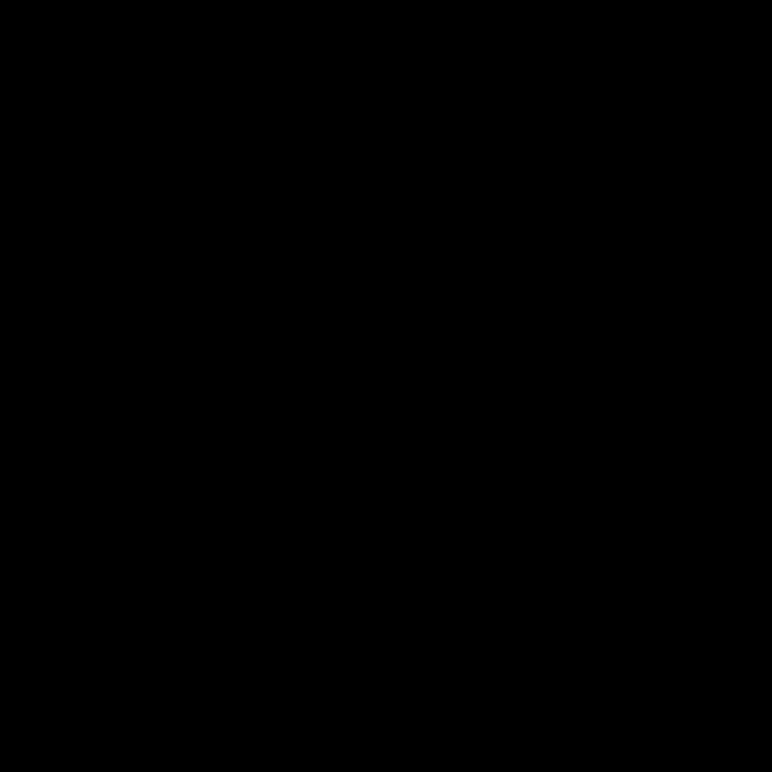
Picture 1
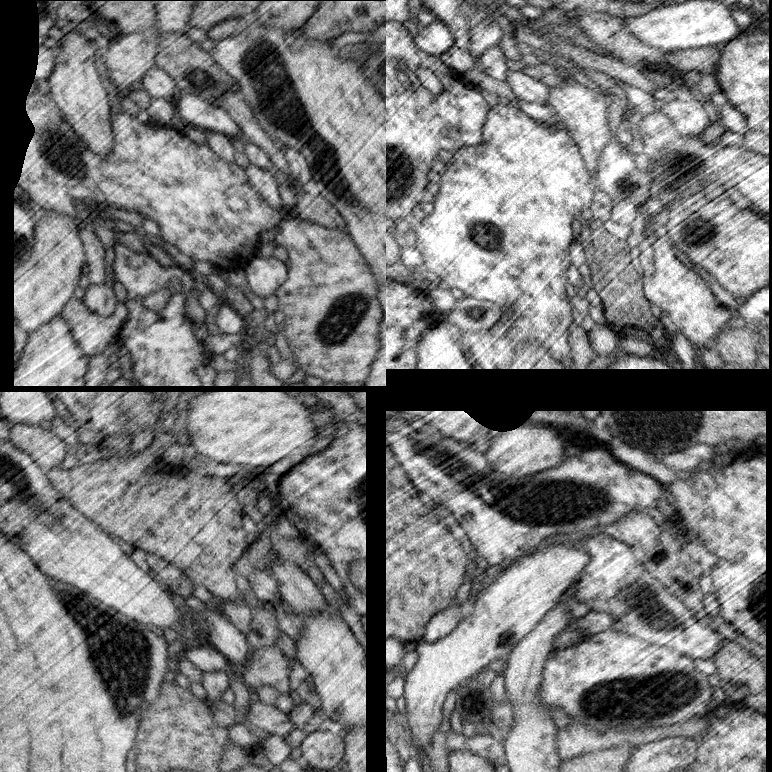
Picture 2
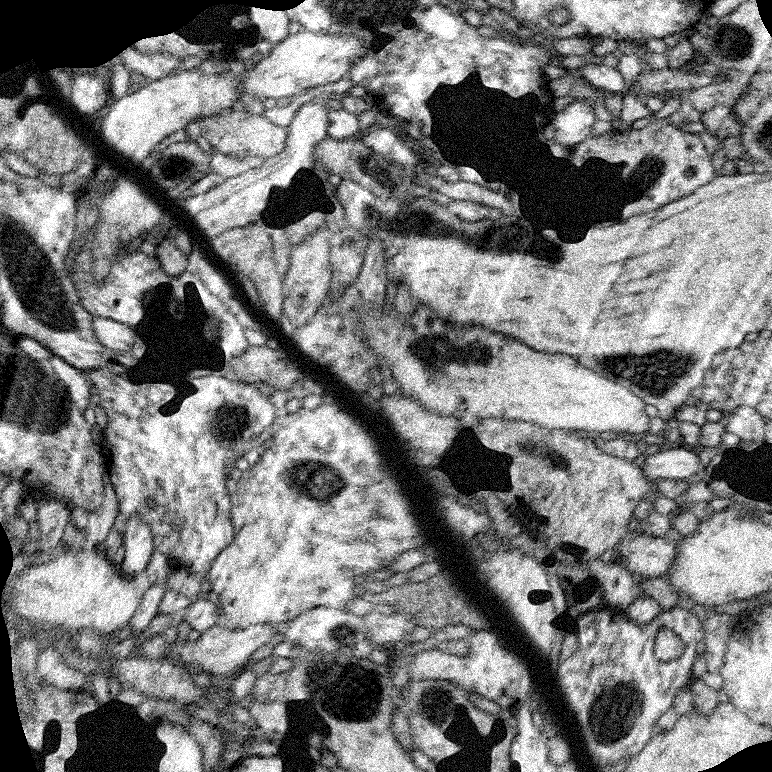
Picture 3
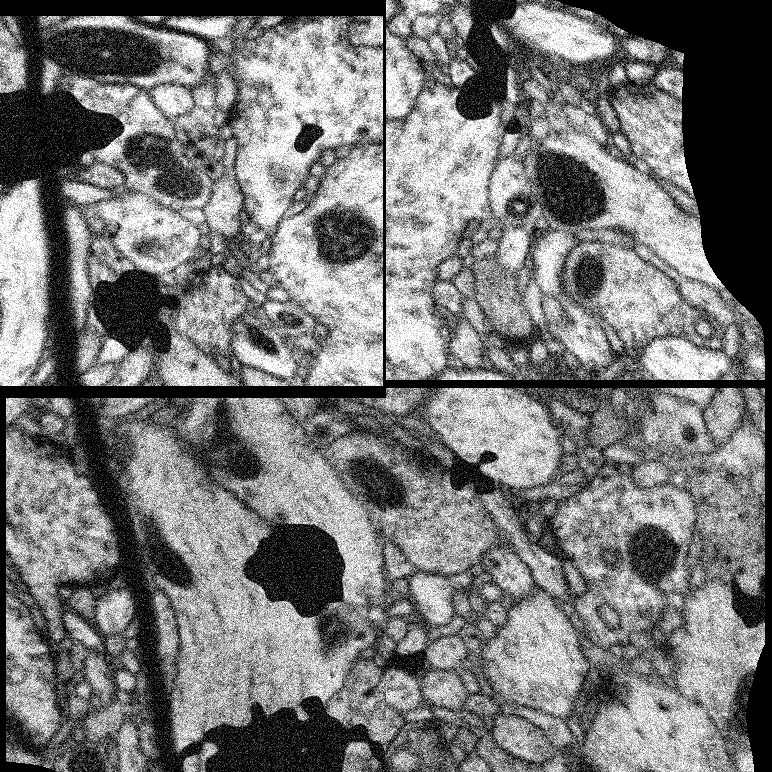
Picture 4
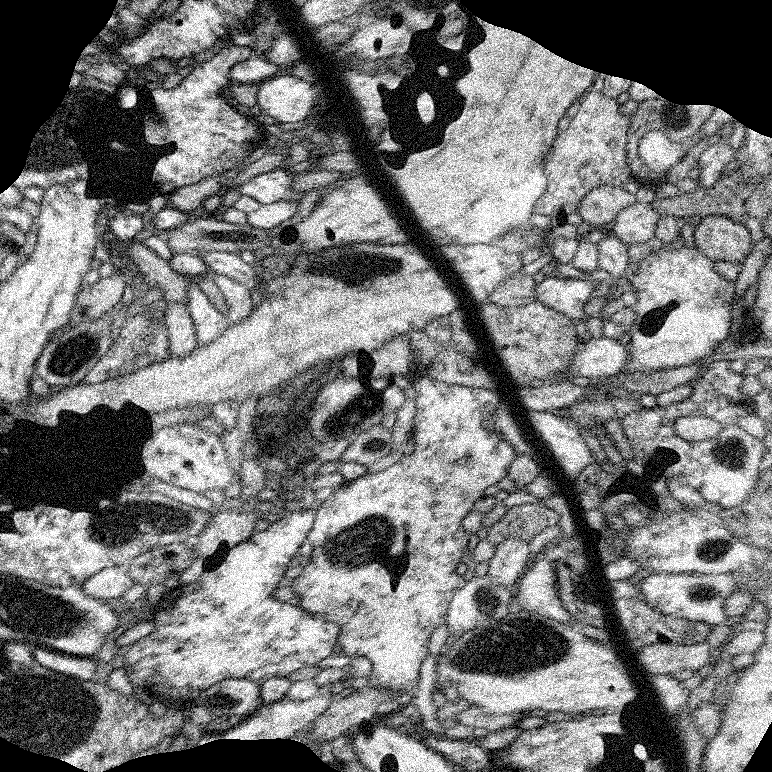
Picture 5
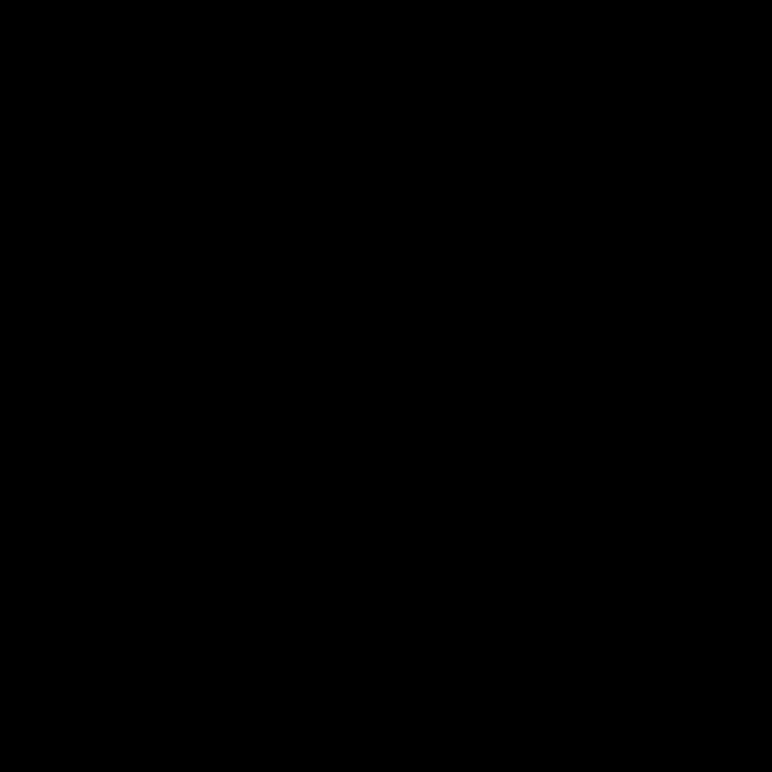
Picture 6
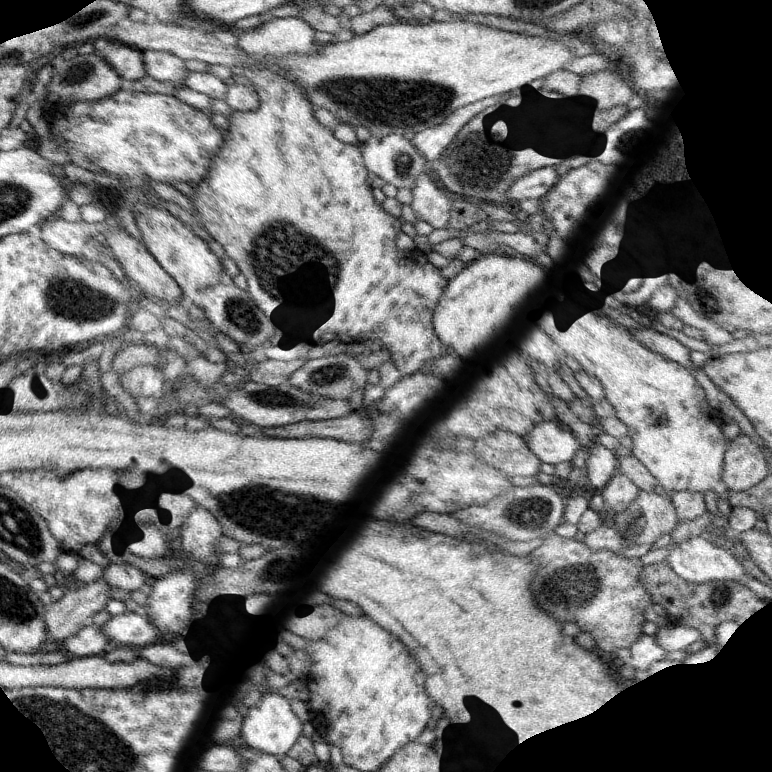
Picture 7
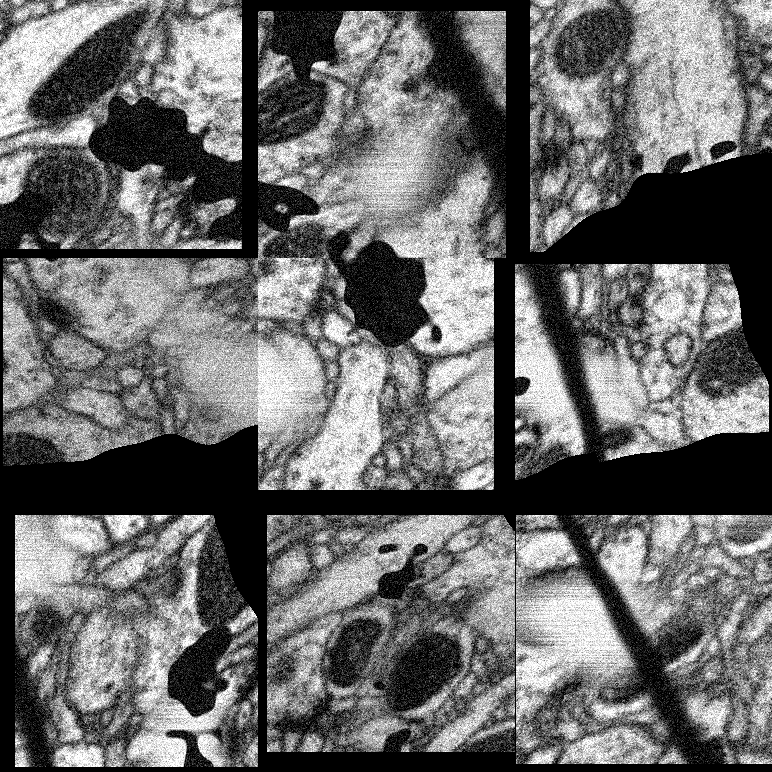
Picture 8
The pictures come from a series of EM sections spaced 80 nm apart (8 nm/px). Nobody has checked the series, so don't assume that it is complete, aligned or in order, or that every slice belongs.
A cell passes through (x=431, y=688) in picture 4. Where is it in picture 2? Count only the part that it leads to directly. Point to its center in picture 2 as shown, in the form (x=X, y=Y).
(x=269, y=719)

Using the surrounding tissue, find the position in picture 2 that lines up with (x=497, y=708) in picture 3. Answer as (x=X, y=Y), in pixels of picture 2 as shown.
(x=710, y=292)

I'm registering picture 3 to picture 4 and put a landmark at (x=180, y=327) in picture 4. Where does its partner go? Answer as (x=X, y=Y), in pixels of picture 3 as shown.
(x=322, y=316)

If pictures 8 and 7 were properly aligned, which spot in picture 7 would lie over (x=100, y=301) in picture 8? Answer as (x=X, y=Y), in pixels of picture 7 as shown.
(x=679, y=440)

